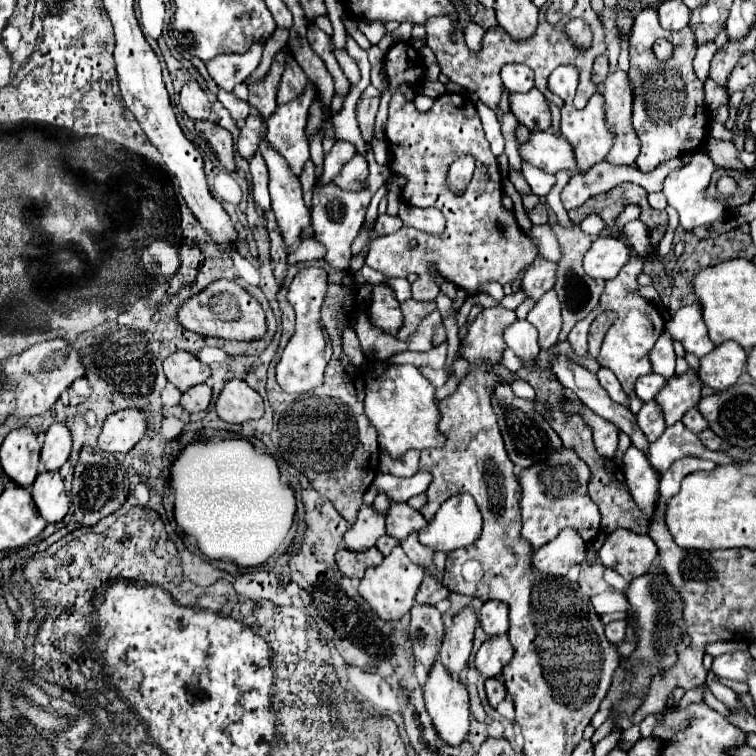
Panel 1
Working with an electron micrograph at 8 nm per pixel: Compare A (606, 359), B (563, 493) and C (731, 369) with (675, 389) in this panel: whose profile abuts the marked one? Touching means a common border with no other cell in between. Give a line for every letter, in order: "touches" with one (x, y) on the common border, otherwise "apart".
A: apart
B: apart
C: touches (700, 377)

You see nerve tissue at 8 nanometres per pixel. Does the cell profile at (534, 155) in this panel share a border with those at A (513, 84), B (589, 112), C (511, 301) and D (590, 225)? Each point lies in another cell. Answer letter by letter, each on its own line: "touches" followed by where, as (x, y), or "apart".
A: apart
B: touches (572, 149)
C: apart
D: apart

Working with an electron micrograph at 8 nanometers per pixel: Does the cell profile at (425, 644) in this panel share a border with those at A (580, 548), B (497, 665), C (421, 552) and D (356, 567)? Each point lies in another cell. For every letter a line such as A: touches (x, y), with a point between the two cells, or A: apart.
A: apart
B: apart
C: apart
D: apart

